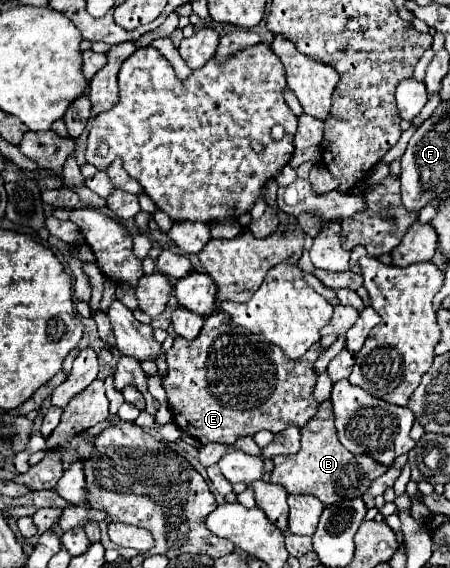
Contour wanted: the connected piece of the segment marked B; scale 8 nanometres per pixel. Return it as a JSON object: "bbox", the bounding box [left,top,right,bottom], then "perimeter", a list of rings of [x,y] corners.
{"bbox":[271,399,389,507],"perimeter":[[[325,399],[319,405],[315,419],[301,429],[301,451],[297,455],[277,455],[273,457],[273,473],[271,483],[283,485],[293,495],[313,495],[321,499],[325,507],[339,503],[343,499],[363,497],[369,485],[381,477],[389,467],[383,467],[379,461],[369,455],[353,455],[349,453],[337,439],[337,431],[333,425],[331,401]]]}

